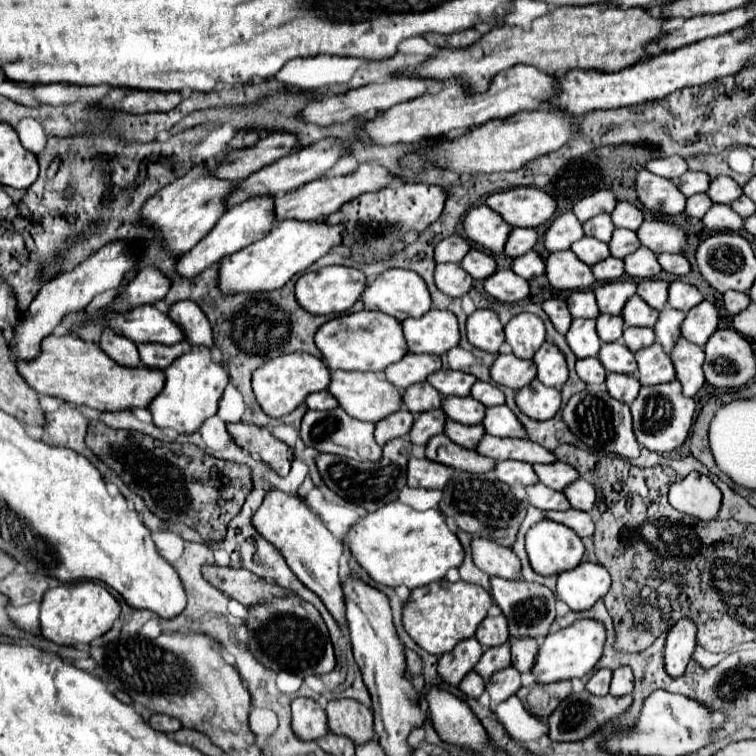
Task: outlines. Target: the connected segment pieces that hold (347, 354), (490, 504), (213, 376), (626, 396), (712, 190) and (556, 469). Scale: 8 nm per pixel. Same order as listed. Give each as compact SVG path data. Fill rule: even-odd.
M360 311L348 313L330 319L324 323L316 333L316 347L324 355L330 369L342 371L376 371L382 373L388 365L402 359L408 349L402 335L402 327L396 319L376 311ZM368 367L382 367L382 369L368 369Z
M454 471L454 475L442 491L442 501L438 503L438 509L444 517L454 517L458 529L476 537L496 541L504 547L512 547L520 523L526 517L526 505L512 495L506 483L492 479L488 475L474 475L466 471Z
M192 347L188 353L178 357L166 371L166 383L160 395L148 405L154 425L160 429L174 429L176 433L196 433L200 425L218 411L218 399L228 385L228 373L224 367L212 361L210 349Z
M608 373L606 375L606 387L608 387L608 393L622 401L622 403L632 403L640 391L640 383L638 379L630 377L630 375L620 375L620 373Z
M716 177L710 181L706 195L710 197L712 203L730 205L734 199L738 199L742 195L742 187L730 177Z
M550 463L550 465L534 465L534 471L540 479L540 483L544 483L546 487L554 489L554 491L562 491L566 485L570 485L572 481L576 481L580 475L574 467L568 467L566 463Z

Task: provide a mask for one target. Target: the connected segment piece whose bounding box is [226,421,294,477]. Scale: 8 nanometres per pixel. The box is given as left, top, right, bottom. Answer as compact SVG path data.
M228 423L228 433L234 437L236 445L248 451L252 457L268 463L280 477L286 477L294 459L294 451L276 439L268 429L248 423Z

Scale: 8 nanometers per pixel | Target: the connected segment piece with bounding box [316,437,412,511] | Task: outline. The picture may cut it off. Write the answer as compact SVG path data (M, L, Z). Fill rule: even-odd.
M398 437L398 439L392 439L390 443L384 445L384 455L376 463L358 463L358 461L352 461L346 457L320 453L316 457L316 467L318 467L322 481L336 495L340 495L342 499L346 499L354 505L364 507L366 511L376 511L378 507L382 507L390 501L396 501L398 493L406 487L406 465L408 465L410 449L412 449L410 439Z

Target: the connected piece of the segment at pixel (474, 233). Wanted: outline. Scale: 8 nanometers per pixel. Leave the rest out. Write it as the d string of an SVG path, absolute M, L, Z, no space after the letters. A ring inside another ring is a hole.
M478 205L466 213L462 229L464 229L464 237L468 241L472 241L492 253L502 253L504 243L512 231L512 225L504 223L504 219L498 217L498 213L490 211L490 207Z

